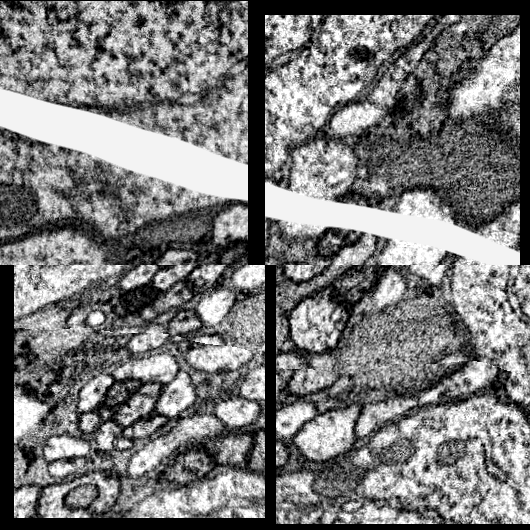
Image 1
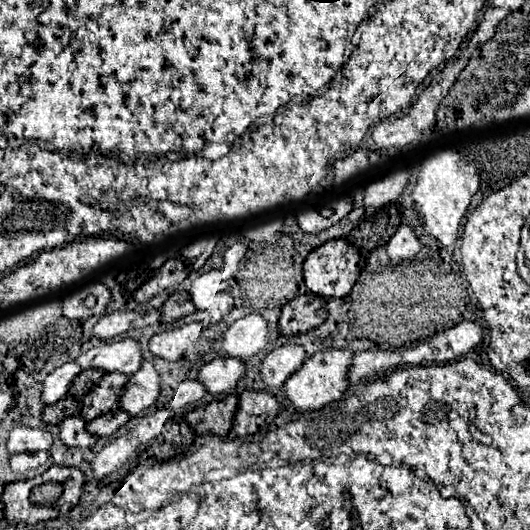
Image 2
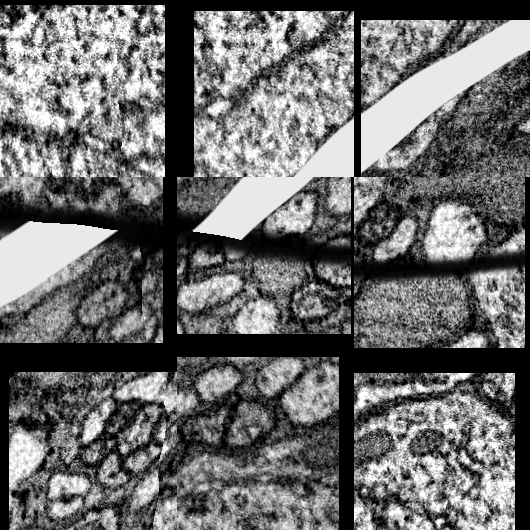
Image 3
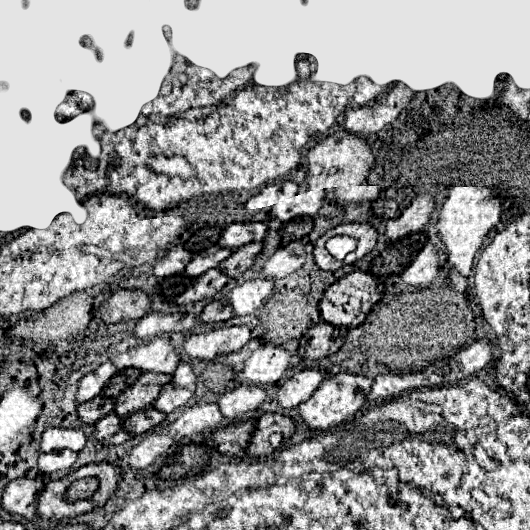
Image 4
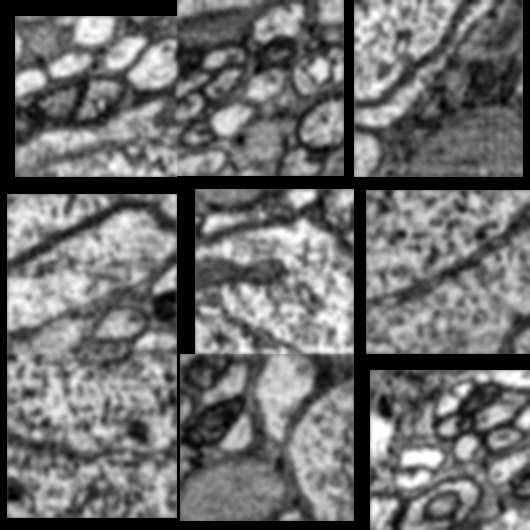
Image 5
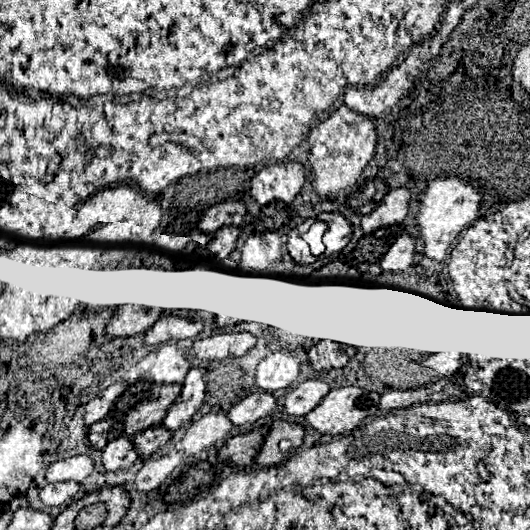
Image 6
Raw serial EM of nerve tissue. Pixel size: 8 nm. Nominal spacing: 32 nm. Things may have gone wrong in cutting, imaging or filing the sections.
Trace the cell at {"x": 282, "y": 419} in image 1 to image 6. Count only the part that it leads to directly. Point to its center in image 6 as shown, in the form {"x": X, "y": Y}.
{"x": 304, "y": 398}

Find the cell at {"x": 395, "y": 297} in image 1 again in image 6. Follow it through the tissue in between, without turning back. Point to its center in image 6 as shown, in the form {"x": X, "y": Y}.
{"x": 398, "y": 258}

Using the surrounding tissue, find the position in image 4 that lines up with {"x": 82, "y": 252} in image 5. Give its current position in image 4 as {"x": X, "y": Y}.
{"x": 61, "y": 239}

